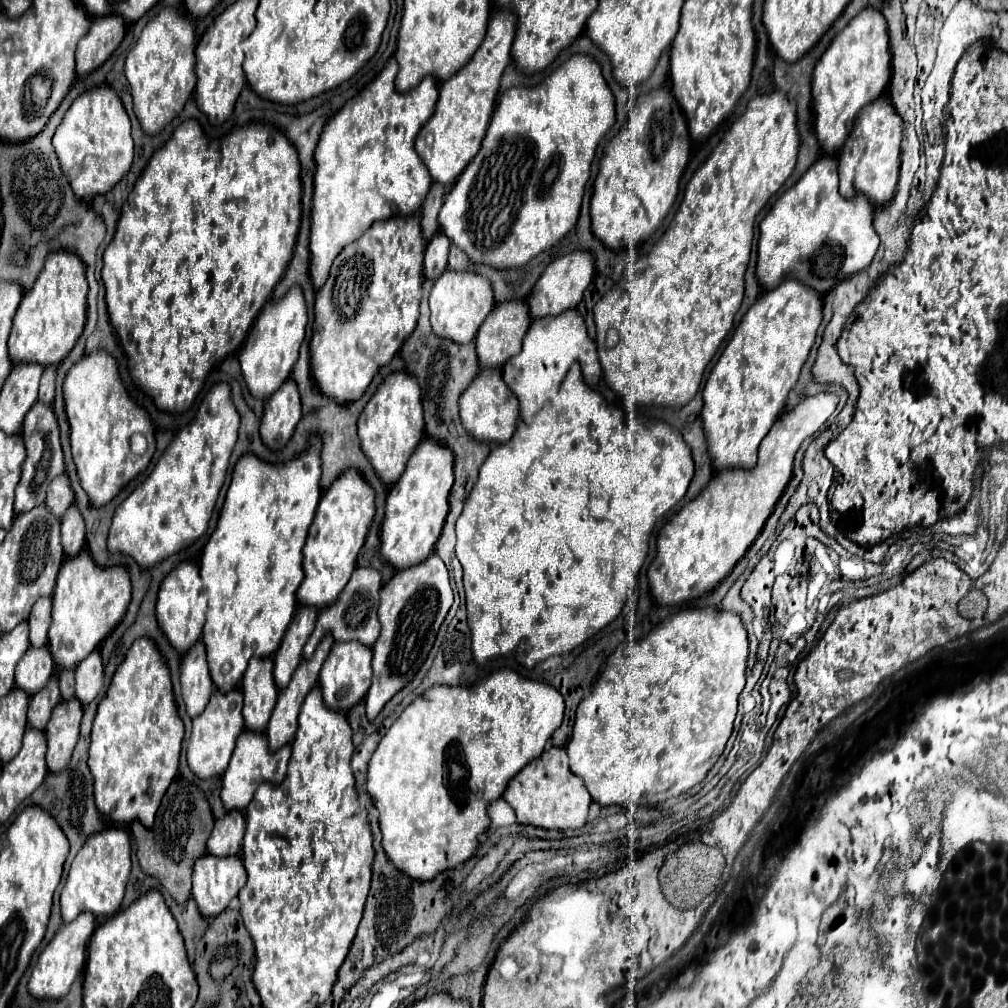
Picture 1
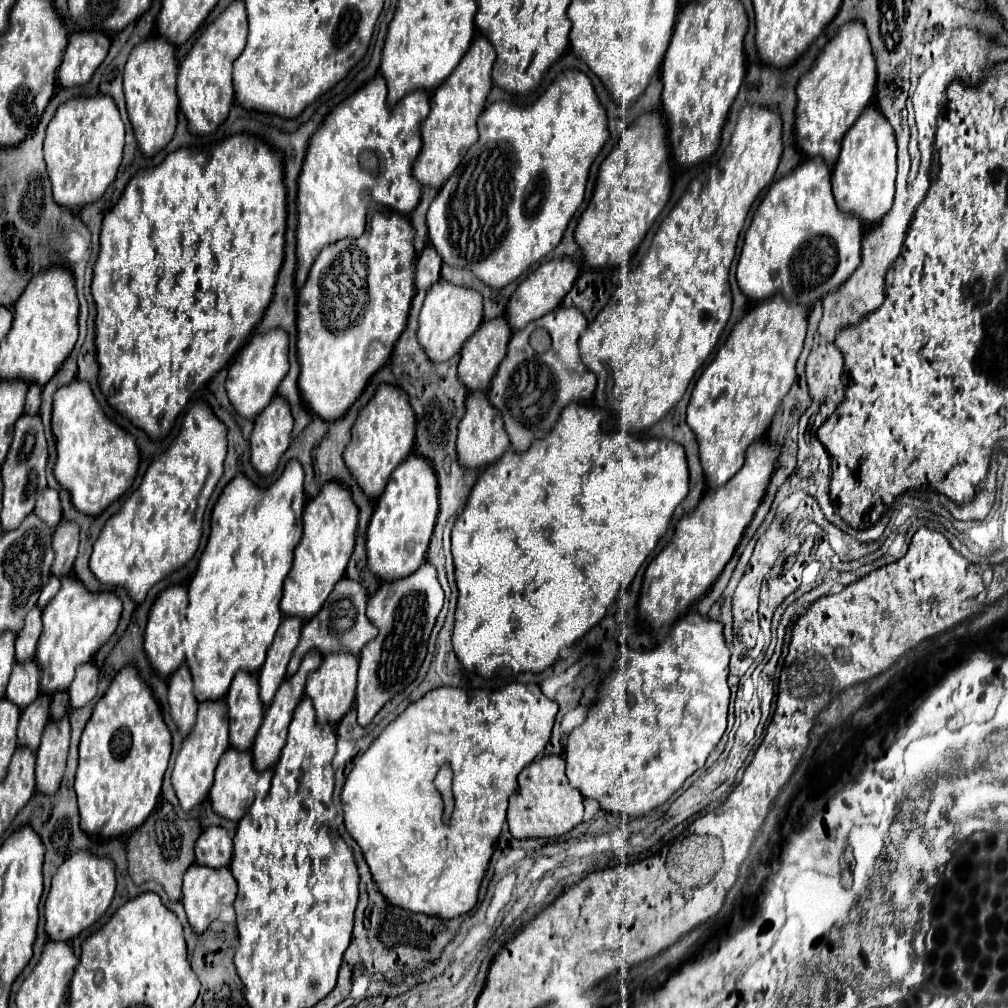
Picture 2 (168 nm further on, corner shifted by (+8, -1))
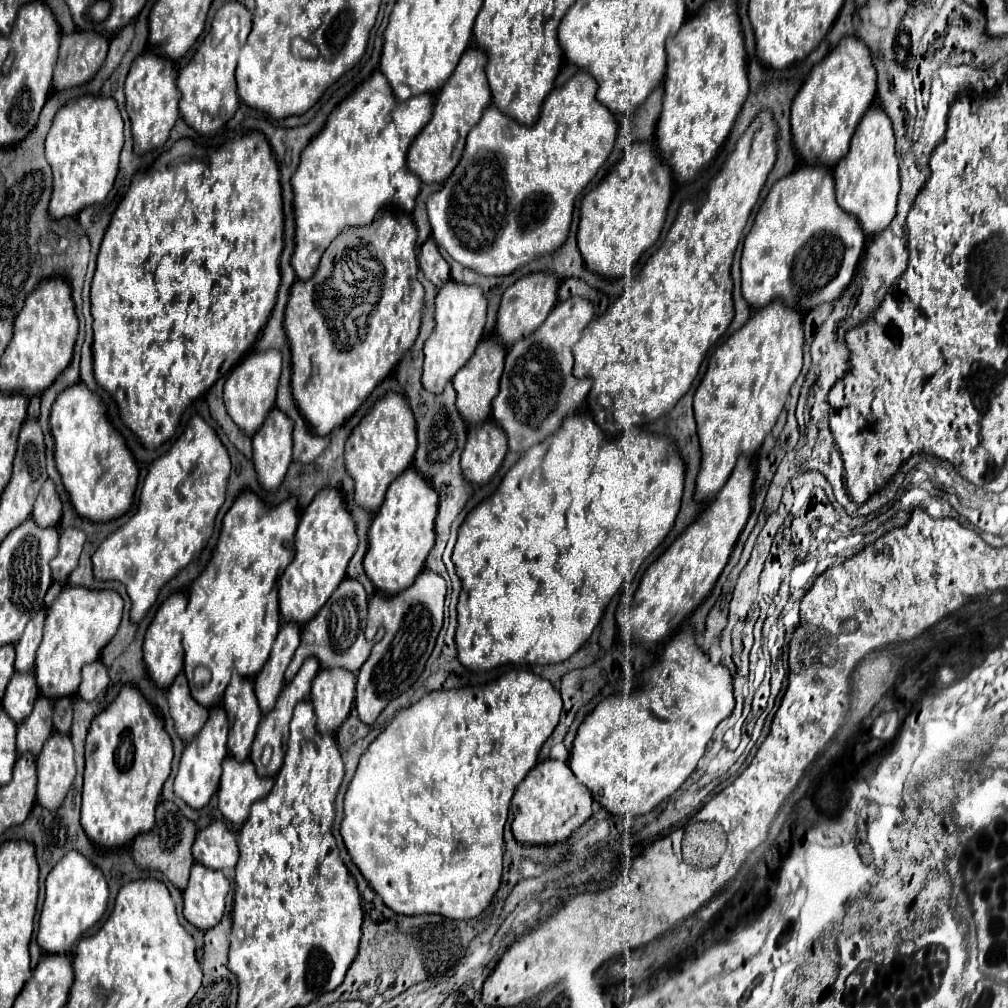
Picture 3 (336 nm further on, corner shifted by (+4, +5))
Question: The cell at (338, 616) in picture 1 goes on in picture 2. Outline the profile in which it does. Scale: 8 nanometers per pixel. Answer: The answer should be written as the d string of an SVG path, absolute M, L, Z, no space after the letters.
M342 578L336 584L336 588L332 590L332 594L328 596L328 600L324 602L322 610L312 620L308 620L304 624L302 636L300 636L300 644L296 646L296 652L292 654L292 660L288 664L288 672L286 674L292 676L298 670L298 666L300 666L300 662L302 662L302 658L304 658L304 654L308 650L320 650L324 656L344 650L344 652L350 652L350 654L358 656L362 652L364 644L374 640L376 632L378 632L376 626L364 614L366 600L368 600L368 594L366 594L362 584L358 584L354 580L348 580L348 578Z

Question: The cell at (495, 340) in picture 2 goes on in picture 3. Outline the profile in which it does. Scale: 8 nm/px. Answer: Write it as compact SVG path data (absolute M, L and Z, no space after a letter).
M488 336L488 338L480 340L472 358L452 378L454 390L456 390L456 406L458 406L460 414L464 416L464 422L468 422L470 426L488 420L490 404L498 392L498 382L500 382L500 376L504 370L504 358L506 358L506 348L502 346L502 342L496 336Z

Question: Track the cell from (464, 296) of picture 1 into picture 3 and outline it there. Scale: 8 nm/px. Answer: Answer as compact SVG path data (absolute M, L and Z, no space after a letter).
M448 280L438 288L434 298L434 330L424 344L424 374L422 384L426 390L440 392L444 384L464 366L472 356L476 344L482 340L486 324L486 298L478 286L458 284Z

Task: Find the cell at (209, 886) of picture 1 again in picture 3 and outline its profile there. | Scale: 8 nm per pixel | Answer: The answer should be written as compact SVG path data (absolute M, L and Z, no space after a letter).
M194 864L188 888L184 890L184 918L200 930L216 926L222 920L228 892L230 882L220 870Z

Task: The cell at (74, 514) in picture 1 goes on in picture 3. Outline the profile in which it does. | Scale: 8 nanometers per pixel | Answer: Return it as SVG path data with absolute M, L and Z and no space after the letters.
M62 528L60 530L60 544L58 544L58 556L52 560L52 578L56 582L66 582L72 570L78 564L80 552L84 548L84 532L80 528Z

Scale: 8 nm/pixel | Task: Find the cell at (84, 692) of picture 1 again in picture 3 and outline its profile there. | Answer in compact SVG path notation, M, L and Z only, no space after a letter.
M100 660L84 666L82 684L78 688L78 694L82 700L92 702L106 686L108 686L108 670Z

